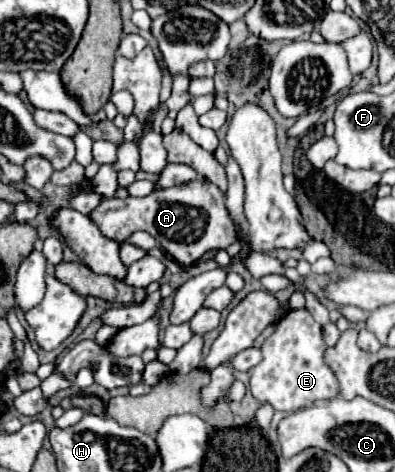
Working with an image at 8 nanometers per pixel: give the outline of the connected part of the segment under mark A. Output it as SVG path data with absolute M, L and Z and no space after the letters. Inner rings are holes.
M200 178L168 190L154 190L144 198L128 196L104 200L98 204L98 208L94 208L94 212L90 212L90 218L106 238L112 238L116 242L124 242L132 232L144 230L178 264L192 266L208 250L224 250L232 242L236 242L234 222L230 220L230 212L226 212L224 200L226 198L218 186Z

